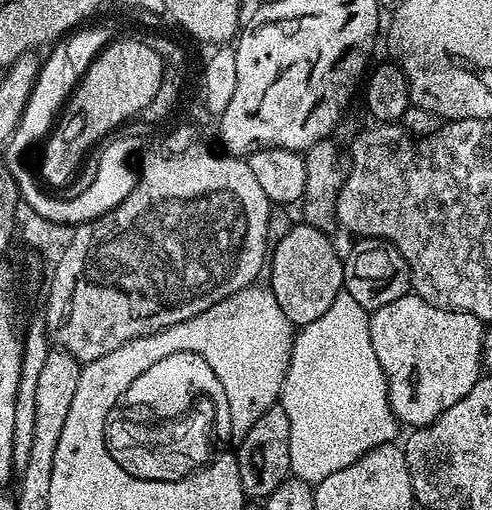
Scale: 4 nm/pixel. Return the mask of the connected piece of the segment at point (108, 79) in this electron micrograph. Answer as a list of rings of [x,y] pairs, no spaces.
[[[118,37],[103,47],[77,82],[55,125],[44,139],[45,151],[41,154],[39,169],[44,185],[67,185],[69,177],[80,168],[85,153],[100,138],[108,139],[116,126],[123,125],[128,118],[136,119],[141,110],[147,108],[151,100],[155,100],[155,92],[159,92],[159,84],[165,79],[166,69],[167,65],[159,53],[149,48],[141,38]]]

